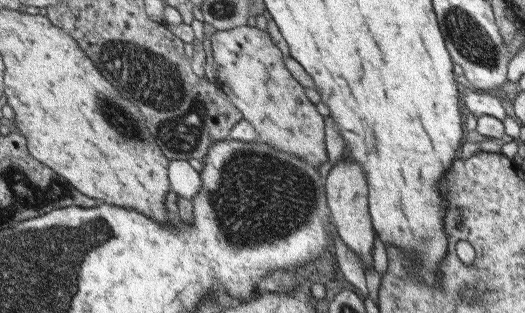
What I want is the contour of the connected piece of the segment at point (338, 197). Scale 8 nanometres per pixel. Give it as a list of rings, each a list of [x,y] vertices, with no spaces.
[[[343,157],[328,171],[324,186],[330,221],[335,226],[340,241],[362,261],[364,267],[370,267],[372,265],[371,251],[372,243],[374,243],[374,233],[372,233],[372,223],[370,223],[367,209],[368,189],[366,189],[366,179],[364,179],[364,173],[362,173],[360,165],[356,165],[350,159]]]

